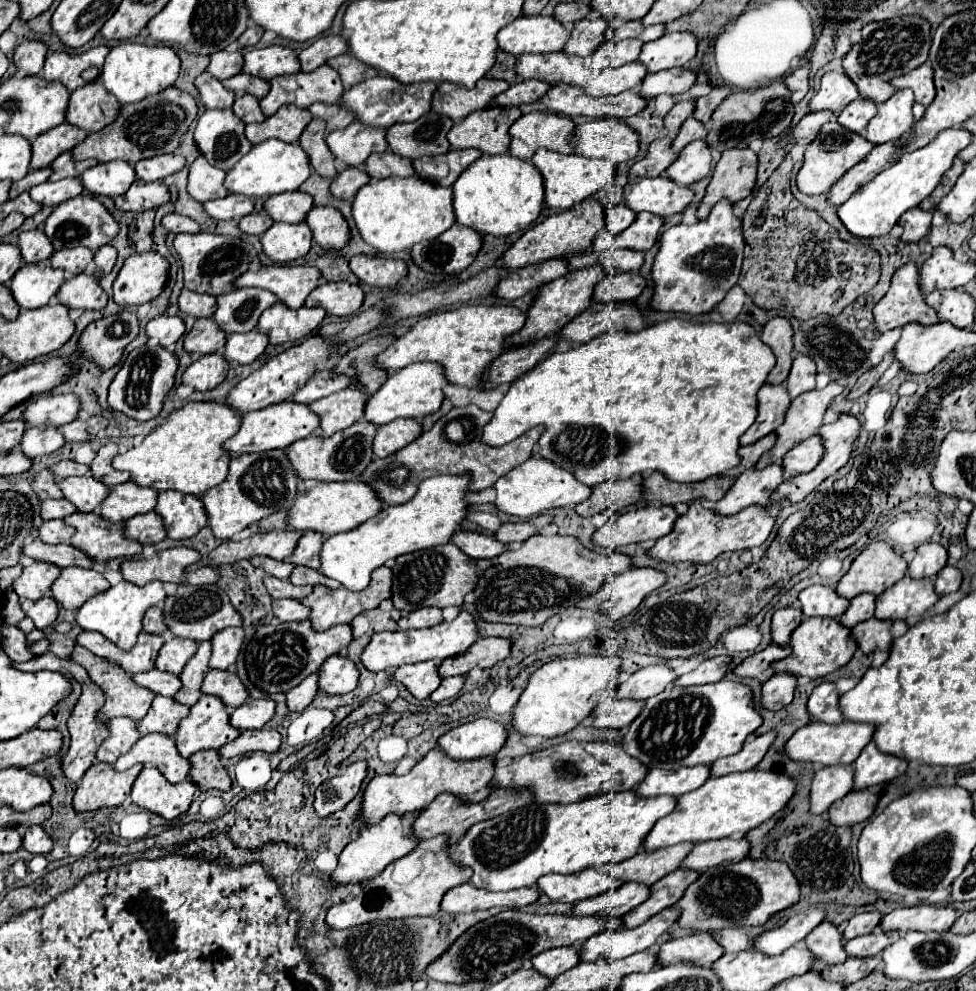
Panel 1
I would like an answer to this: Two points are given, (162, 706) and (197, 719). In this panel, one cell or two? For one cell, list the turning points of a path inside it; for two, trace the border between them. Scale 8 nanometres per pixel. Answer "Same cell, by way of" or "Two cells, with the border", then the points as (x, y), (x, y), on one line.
Two cells, with the border (173, 736), (177, 732), (177, 727), (179, 727), (180, 722), (189, 714), (190, 708)

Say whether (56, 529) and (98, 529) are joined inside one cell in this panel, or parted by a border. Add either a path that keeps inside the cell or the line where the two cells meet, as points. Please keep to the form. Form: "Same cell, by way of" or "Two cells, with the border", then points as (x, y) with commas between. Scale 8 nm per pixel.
Two cells, with the border (63, 520), (65, 522), (65, 525), (68, 525), (69, 527), (72, 527), (74, 529), (74, 535), (69, 539), (68, 544)

